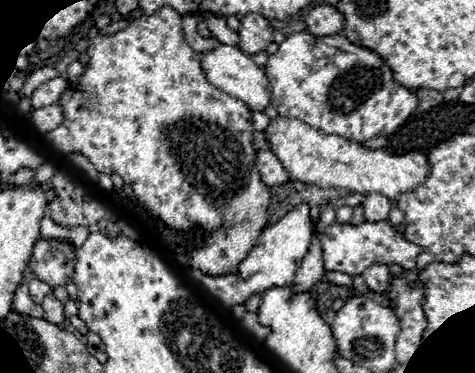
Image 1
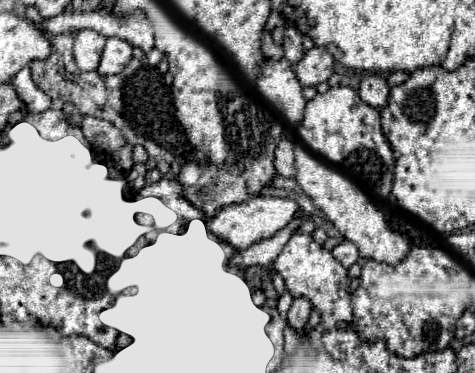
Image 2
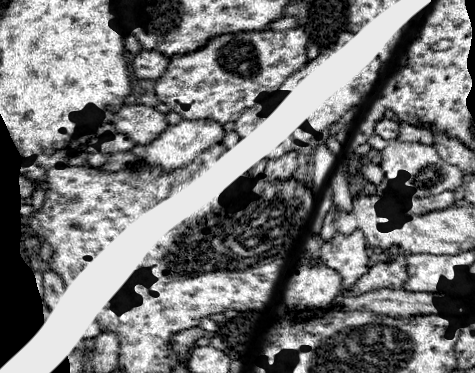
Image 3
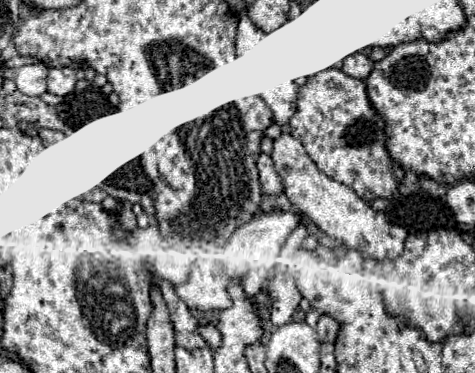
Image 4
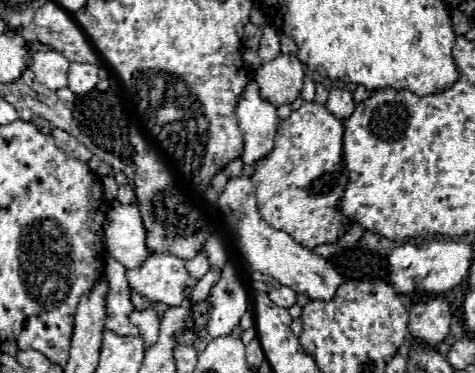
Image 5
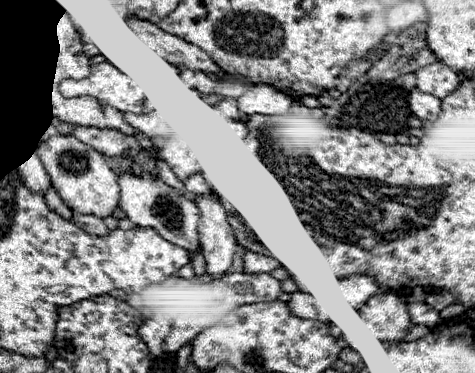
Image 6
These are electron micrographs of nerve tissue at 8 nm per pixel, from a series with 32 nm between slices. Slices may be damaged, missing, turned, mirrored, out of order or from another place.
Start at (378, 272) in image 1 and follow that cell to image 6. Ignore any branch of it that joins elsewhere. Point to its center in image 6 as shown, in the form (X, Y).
(95, 227)

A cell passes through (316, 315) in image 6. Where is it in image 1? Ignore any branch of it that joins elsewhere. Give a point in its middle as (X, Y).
(236, 73)

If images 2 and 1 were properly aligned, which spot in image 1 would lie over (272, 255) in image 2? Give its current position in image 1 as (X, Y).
(319, 265)

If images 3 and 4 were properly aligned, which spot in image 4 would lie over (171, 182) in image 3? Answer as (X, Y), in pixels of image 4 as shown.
(222, 48)

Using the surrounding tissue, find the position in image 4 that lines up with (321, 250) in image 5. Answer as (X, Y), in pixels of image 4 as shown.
(382, 202)

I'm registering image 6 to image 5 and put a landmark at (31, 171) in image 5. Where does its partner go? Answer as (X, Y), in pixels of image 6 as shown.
(328, 33)

